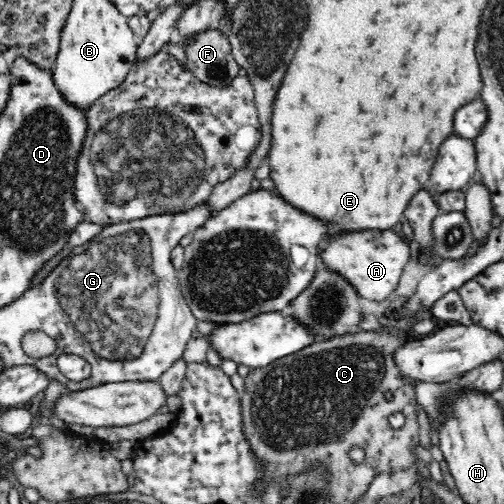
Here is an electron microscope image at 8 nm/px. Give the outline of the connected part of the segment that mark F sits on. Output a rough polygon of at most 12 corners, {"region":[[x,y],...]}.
{"region":[[210,29],[185,47],[187,69],[210,87],[238,76],[229,38]]}

